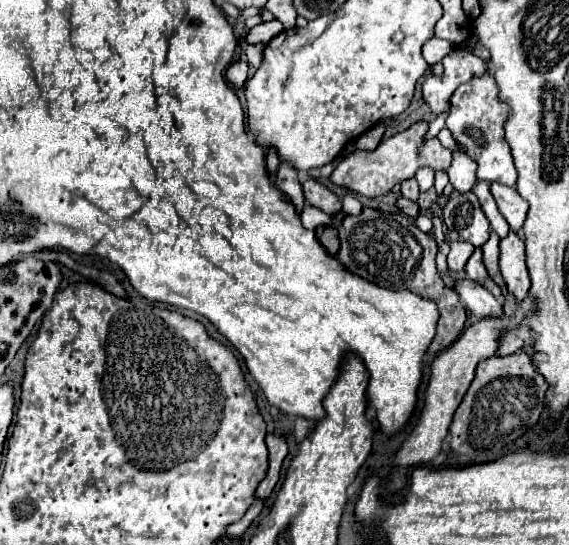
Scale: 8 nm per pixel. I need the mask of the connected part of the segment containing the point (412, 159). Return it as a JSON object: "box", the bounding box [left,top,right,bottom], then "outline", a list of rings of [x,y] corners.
{"box":[329,123,451,197],"outline":[[[415,123],[407,131],[397,133],[387,141],[381,141],[379,147],[373,151],[353,151],[345,155],[331,173],[329,181],[337,187],[345,187],[363,197],[379,197],[391,191],[395,183],[415,177],[415,171],[419,167],[431,167],[433,171],[449,169],[451,151],[445,149],[437,137],[425,141],[425,131],[427,131],[427,123]]]}

